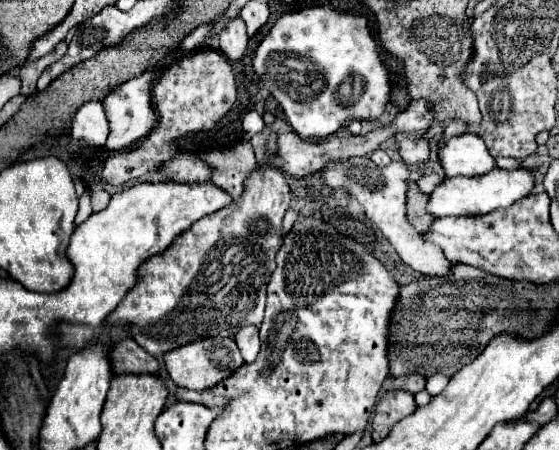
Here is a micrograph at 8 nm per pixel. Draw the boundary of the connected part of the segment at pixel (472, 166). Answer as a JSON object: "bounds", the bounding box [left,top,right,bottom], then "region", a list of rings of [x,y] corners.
{"bounds":[438,133,496,177],"region":[[[462,133],[446,141],[438,149],[438,161],[446,177],[456,177],[456,175],[476,177],[496,167],[494,157],[488,153],[484,141],[474,133]]]}

